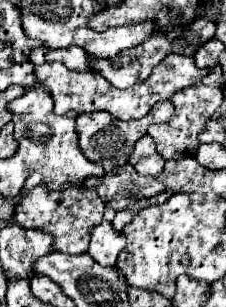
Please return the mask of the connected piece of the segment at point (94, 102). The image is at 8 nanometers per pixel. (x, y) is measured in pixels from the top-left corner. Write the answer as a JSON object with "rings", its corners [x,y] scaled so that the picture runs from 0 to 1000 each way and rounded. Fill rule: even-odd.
{"rings":[[[748,179],[730,186],[730,199],[712,199],[668,251],[650,251],[650,264],[597,270],[562,290],[509,290],[465,251],[438,251],[438,238],[420,231],[314,231],[270,205],[199,205],[155,218],[155,251],[173,251],[173,270],[199,277],[243,329],[243,368],[279,375],[296,362],[473,362],[491,375],[509,375],[535,394],[580,394],[580,388],[615,388],[633,375],[659,368],[659,355],[721,322],[757,322],[774,296],[819,290],[827,277],[863,277],[881,270],[925,231],[916,225],[872,225],[863,192],[854,186],[819,186],[819,179]]]}

